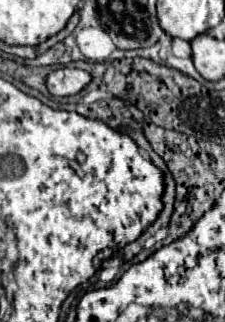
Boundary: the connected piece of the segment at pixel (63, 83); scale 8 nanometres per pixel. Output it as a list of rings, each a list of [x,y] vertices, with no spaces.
[[[58,68],[46,76],[46,88],[52,96],[78,94],[90,82],[90,74],[78,68]]]

